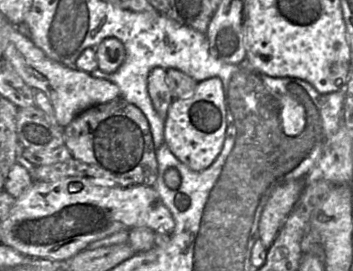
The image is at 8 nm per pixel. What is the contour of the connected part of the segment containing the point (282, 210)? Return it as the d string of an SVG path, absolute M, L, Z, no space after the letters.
M305 179L290 180L277 187L268 199L259 221L259 240L266 248L275 241L287 216L305 187Z

